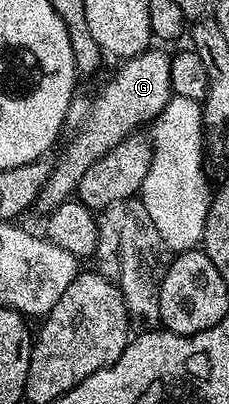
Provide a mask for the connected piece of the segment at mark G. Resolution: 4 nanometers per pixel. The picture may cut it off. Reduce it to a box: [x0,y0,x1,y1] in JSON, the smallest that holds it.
[35,49,173,213]

